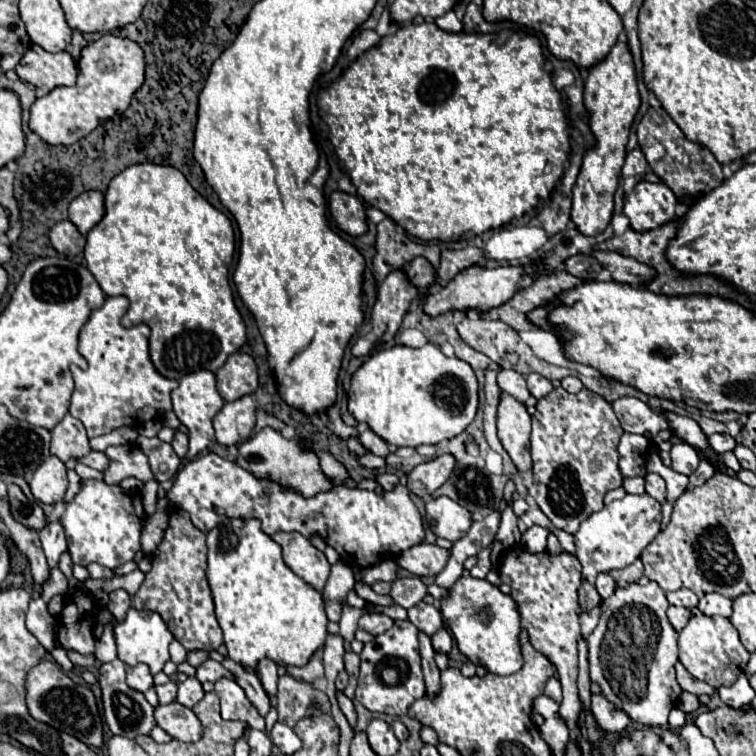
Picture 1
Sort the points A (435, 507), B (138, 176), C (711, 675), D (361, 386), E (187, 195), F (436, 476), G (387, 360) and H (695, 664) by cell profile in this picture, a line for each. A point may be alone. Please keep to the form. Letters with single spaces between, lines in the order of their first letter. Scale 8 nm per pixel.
A
B E
C H
D G
F

